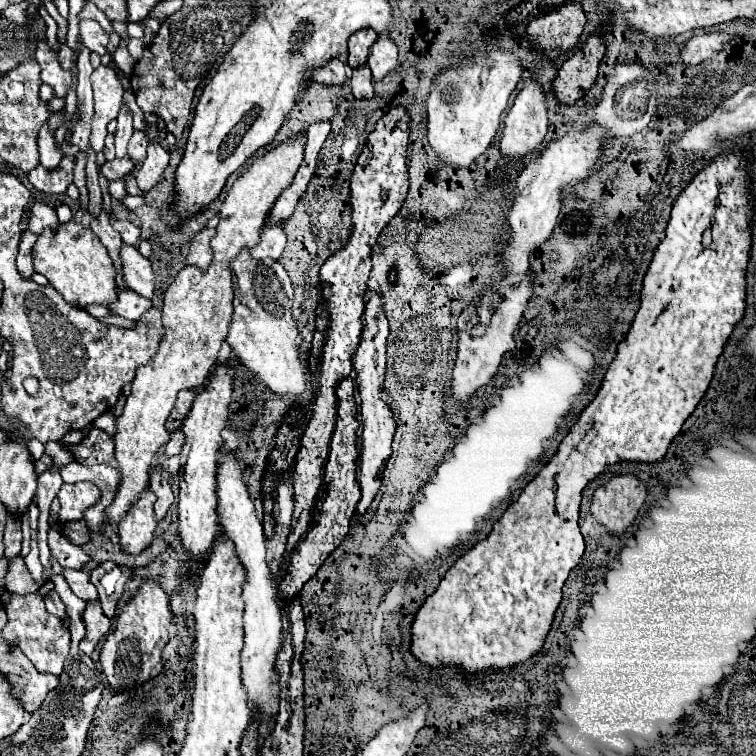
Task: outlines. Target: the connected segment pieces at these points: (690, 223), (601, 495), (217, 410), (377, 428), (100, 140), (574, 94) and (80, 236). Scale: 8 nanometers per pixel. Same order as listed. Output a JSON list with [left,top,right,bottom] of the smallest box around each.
[[410,153,754,681],[592,475,646,533],[178,365,232,559],[352,291,394,513],[90,65,122,151],[552,37,604,105],[34,221,116,309]]

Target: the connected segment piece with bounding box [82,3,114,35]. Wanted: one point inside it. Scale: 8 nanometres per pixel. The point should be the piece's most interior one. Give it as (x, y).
(90, 10)

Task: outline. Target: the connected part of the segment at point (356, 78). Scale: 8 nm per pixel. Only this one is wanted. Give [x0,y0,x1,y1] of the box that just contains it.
[350,65,374,99]

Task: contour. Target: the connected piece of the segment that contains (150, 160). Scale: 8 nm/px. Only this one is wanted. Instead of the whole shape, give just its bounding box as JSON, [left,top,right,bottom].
[136,143,168,193]

